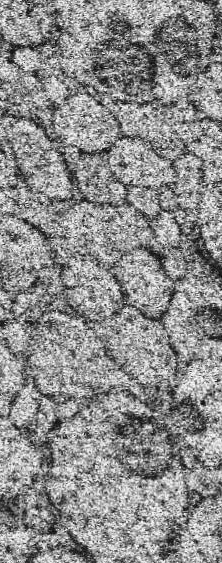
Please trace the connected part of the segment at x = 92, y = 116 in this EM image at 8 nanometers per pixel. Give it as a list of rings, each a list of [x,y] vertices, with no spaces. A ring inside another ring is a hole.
[[[72,93],[66,101],[62,101],[60,105],[54,107],[54,115],[52,115],[52,123],[58,131],[58,135],[62,137],[60,141],[66,147],[72,147],[76,151],[82,153],[102,153],[106,151],[118,137],[120,127],[118,123],[112,119],[110,113],[106,113],[98,101],[94,101],[92,97],[84,95],[84,93]]]

